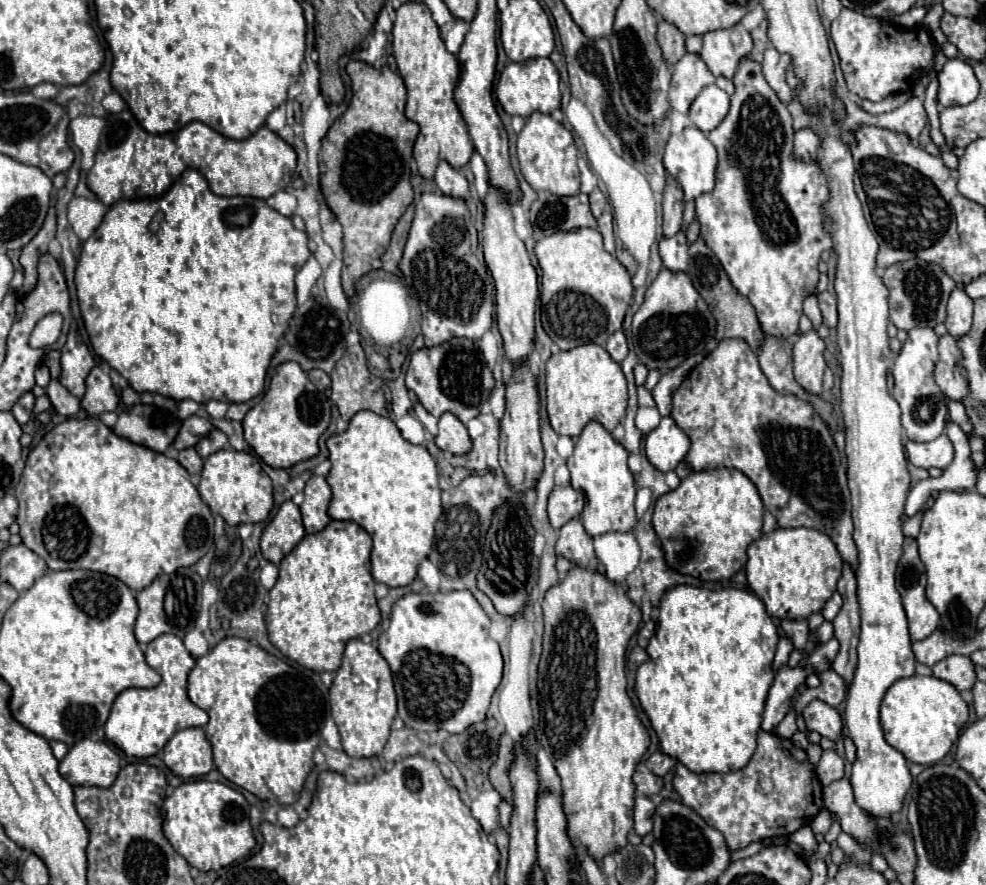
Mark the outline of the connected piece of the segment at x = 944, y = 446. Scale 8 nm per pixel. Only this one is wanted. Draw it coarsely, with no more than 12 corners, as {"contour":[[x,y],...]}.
{"contour":[[945,434],[933,442],[907,442],[909,462],[945,468],[953,444]]}

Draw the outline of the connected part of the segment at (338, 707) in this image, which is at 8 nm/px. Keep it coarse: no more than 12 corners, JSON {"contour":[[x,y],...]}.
{"contour":[[347,642],[331,684],[351,758],[377,756],[397,698],[373,644]]}

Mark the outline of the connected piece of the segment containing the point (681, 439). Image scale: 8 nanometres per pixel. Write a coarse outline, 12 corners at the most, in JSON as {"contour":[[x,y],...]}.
{"contour":[[669,416],[645,438],[645,454],[661,472],[685,458],[687,434]]}

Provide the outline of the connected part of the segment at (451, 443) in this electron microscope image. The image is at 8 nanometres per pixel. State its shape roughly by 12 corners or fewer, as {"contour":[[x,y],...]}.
{"contour":[[451,412],[439,418],[435,444],[457,456],[471,450],[465,424]]}

